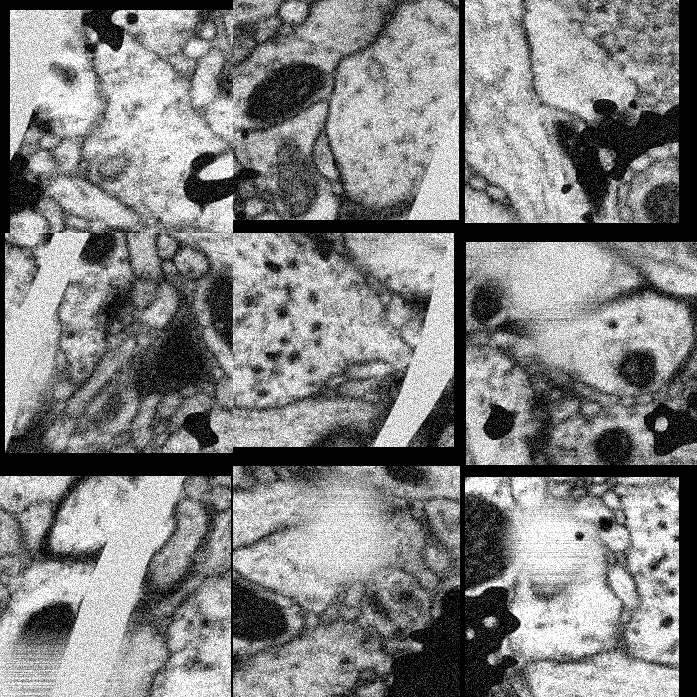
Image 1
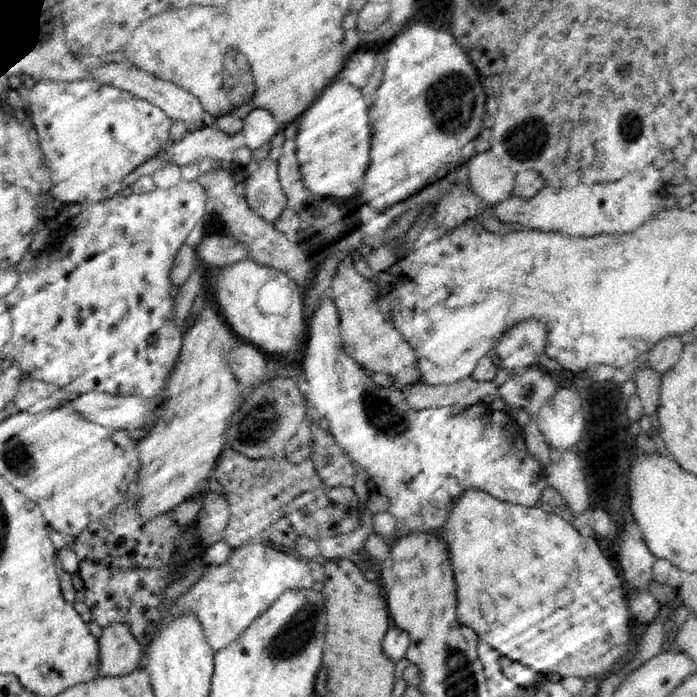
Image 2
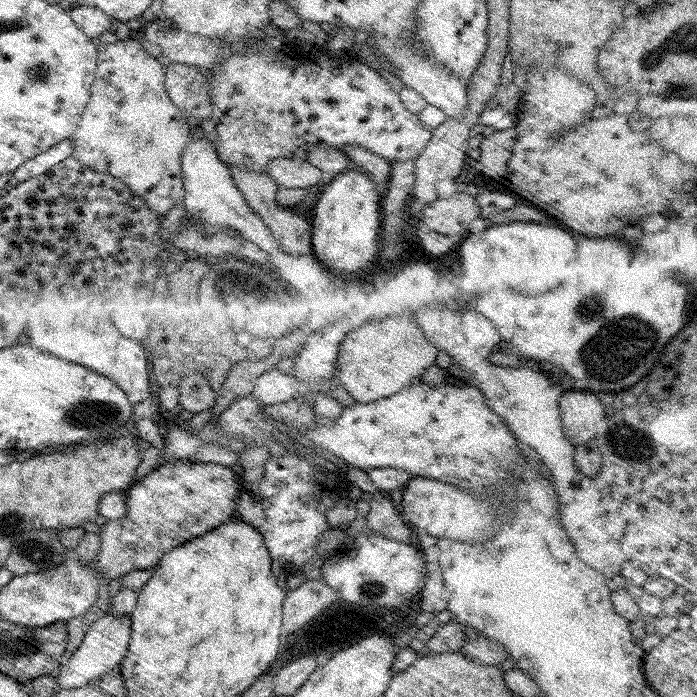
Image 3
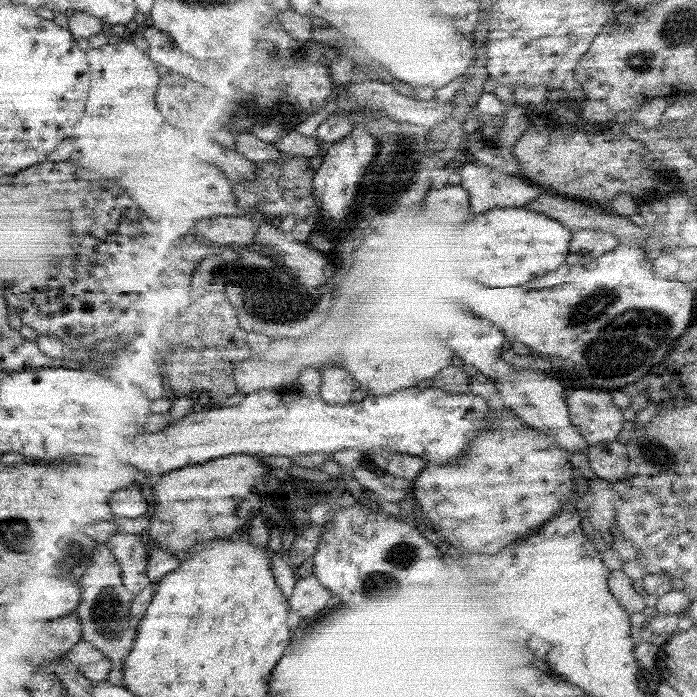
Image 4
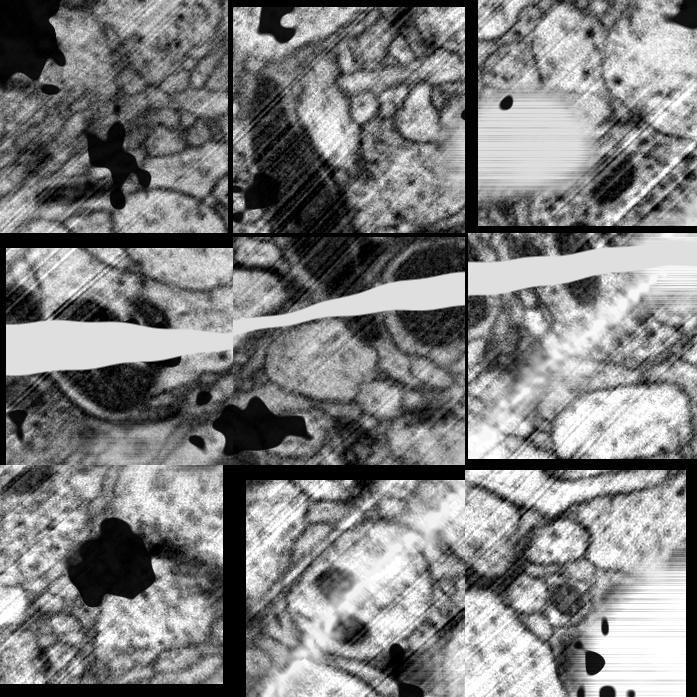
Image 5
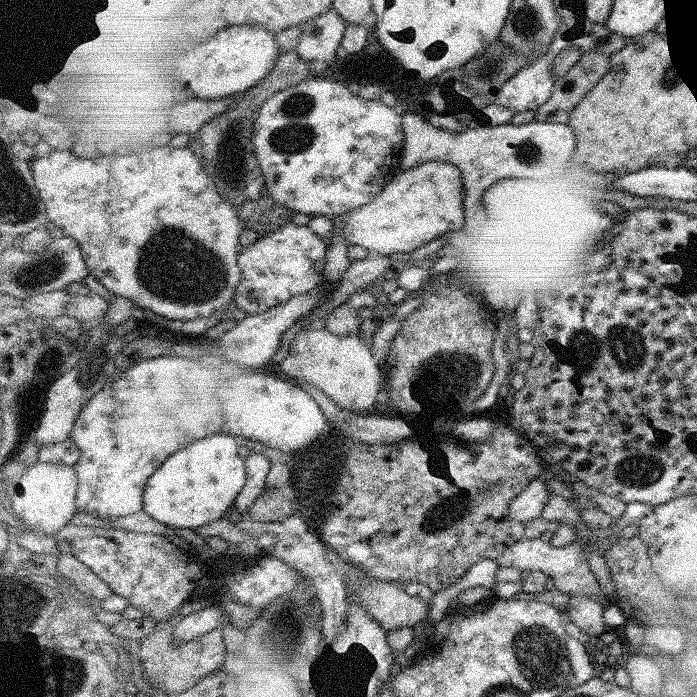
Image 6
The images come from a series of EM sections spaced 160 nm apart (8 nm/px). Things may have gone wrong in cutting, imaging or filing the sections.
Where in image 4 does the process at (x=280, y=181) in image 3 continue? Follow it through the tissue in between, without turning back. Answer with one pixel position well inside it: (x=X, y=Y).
(x=248, y=146)

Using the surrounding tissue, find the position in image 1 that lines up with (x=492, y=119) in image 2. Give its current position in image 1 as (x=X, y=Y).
(x=629, y=411)

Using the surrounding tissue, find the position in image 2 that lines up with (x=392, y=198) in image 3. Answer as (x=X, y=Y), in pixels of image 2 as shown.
(x=228, y=242)

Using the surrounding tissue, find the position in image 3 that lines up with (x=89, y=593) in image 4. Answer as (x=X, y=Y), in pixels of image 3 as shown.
(x=79, y=598)

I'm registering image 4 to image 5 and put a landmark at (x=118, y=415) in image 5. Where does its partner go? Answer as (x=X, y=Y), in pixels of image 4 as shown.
(x=610, y=379)

